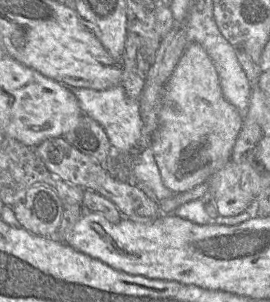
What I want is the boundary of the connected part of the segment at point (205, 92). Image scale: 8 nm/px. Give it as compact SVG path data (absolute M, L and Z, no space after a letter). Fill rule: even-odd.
M190 43L165 85L158 126L151 141L163 184L174 193L204 182L230 160L244 118L223 96L217 70L203 47Z

